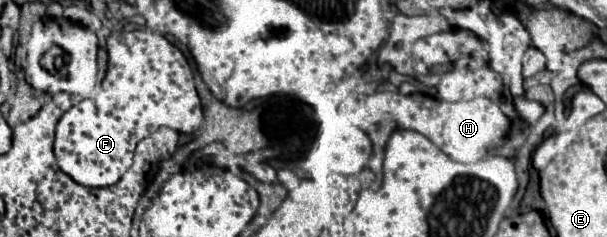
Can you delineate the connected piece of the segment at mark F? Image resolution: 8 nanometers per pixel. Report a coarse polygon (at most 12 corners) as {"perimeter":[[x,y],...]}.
{"perimeter":[[113,32],[101,92],[55,132],[59,168],[117,184],[137,142],[203,120],[165,36]]}

